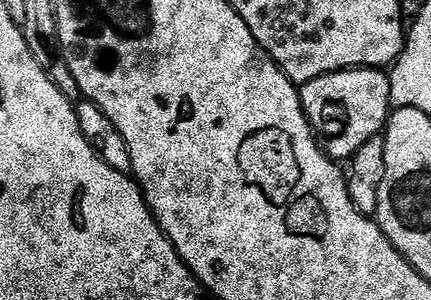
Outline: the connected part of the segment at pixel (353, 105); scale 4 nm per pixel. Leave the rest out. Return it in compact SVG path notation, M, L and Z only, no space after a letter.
M347 68L341 72L322 74L322 78L314 78L310 82L299 85L300 101L312 124L312 130L316 133L324 151L333 160L351 161L352 155L362 150L362 146L366 146L370 138L383 133L394 108L391 104L390 80L389 73L382 68Z

